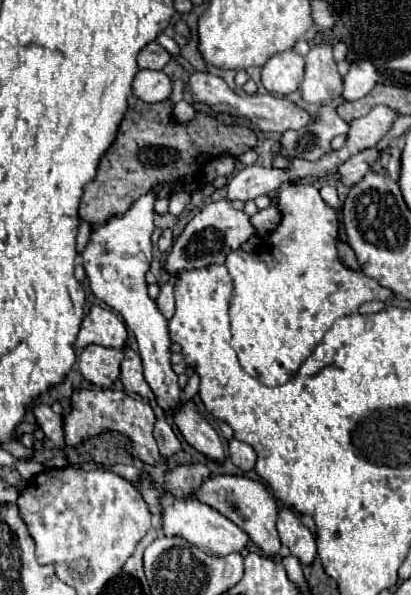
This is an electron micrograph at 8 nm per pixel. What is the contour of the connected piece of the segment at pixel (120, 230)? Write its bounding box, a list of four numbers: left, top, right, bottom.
[83,193,181,413]

